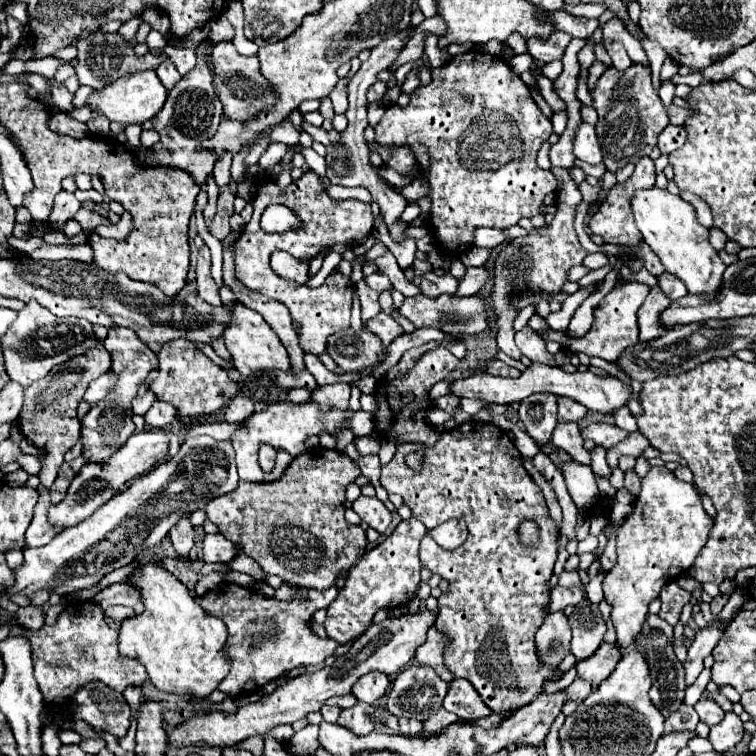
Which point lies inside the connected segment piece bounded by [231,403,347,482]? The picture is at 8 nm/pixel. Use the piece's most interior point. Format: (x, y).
(286, 425)

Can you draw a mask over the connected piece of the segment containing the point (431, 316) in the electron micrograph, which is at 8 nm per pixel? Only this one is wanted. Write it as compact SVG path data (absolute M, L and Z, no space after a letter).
M425 295L417 297L407 297L401 305L401 315L405 315L415 327L435 327L451 335L473 335L481 333L487 329L487 315L489 315L489 305L483 299L483 295L473 295L459 299L455 295L439 295L437 299L429 299Z

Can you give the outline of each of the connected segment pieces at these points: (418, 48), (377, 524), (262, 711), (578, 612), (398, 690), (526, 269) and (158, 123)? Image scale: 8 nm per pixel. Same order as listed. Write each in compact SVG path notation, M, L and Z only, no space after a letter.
M415 33L407 45L399 51L399 57L389 65L389 71L393 73L395 69L399 69L403 63L415 63L419 57L423 55L423 35L421 33Z
M361 495L357 501L353 501L353 511L361 517L361 521L365 521L369 527L377 529L379 533L383 533L391 523L391 513L377 497Z
M419 611L417 615L401 615L389 617L383 623L373 623L365 637L355 639L351 649L337 657L335 665L323 667L317 673L299 675L289 679L285 685L279 685L273 693L267 693L257 703L249 703L239 707L239 711L229 717L227 713L211 713L203 717L191 717L169 731L169 743L173 747L231 747L239 741L245 741L253 735L263 735L271 727L281 723L295 723L303 719L311 711L319 711L321 705L333 695L351 693L355 681L369 671L383 671L387 675L397 675L415 655L417 647L423 645L427 629L435 623L435 615L431 611Z
M581 601L573 607L573 613L569 615L569 625L573 631L571 653L577 659L585 659L589 657L589 653L595 653L607 631L599 607L591 601Z
M411 665L401 671L387 699L387 709L395 717L425 721L441 709L449 683L425 665Z
M553 167L551 173L555 175L559 186L556 190L557 211L551 223L543 225L537 231L531 231L527 237L517 237L511 243L505 243L493 263L493 289L489 295L489 305L497 315L497 345L503 353L507 353L513 359L521 357L521 351L517 349L513 341L513 319L519 313L519 307L513 305L513 299L519 299L527 293L541 293L541 295L559 295L563 291L563 285L567 281L567 271L573 265L581 265L587 257L587 251L581 247L577 233L575 233L576 208L582 201L579 187L573 183L569 169Z
M197 49L197 65L195 69L191 69L167 95L167 101L161 109L161 113L157 113L157 117L153 117L153 129L161 135L161 141L153 147L137 147L137 155L145 161L149 161L153 167L179 167L185 169L187 173L191 173L193 181L205 189L205 181L207 175L213 171L215 159L217 155L213 153L213 149L201 149L203 141L209 141L219 127L219 119L221 119L223 107L221 101L215 95L213 89L213 75L207 67L205 61L205 51Z

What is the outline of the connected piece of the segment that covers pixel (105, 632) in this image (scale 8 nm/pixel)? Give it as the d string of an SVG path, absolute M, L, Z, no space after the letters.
M85 601L85 603L71 603L67 607L57 623L53 627L41 627L39 633L27 631L19 625L13 625L13 635L23 633L29 637L33 647L33 661L35 661L35 679L39 683L39 689L45 697L45 703L61 703L67 705L73 697L73 693L87 681L99 679L105 685L117 689L119 693L125 691L125 687L137 685L141 687L147 681L147 671L139 661L133 661L129 657L121 657L117 651L117 631L111 629L105 619L101 607L97 603Z

